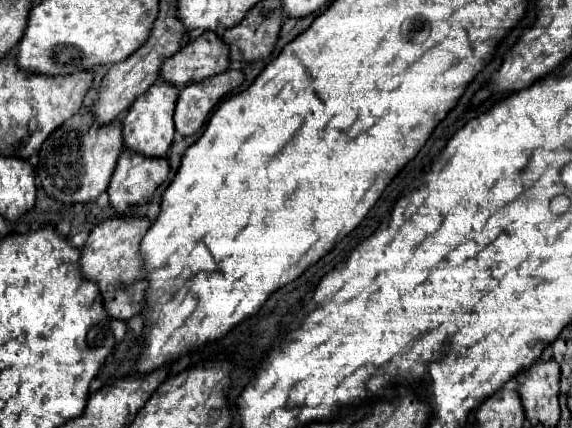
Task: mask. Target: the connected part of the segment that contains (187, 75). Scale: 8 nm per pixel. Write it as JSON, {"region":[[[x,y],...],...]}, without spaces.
{"region":[[[209,30],[189,40],[177,54],[173,54],[163,64],[161,80],[181,90],[187,84],[221,74],[227,68],[229,68],[229,46],[215,32]]]}

